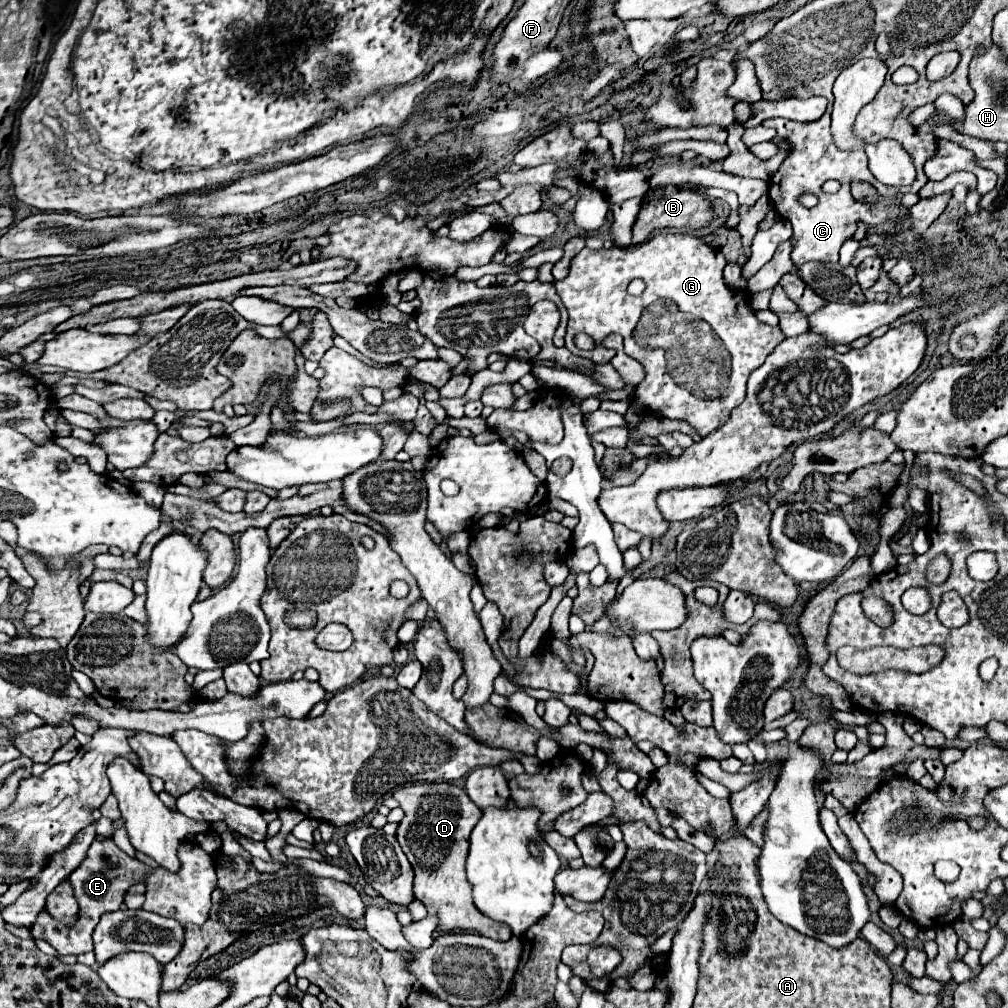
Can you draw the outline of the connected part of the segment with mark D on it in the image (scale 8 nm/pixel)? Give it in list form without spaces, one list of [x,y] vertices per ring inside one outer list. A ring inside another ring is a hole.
[[[455,782],[407,784],[393,790],[393,798],[399,802],[405,814],[399,822],[397,842],[401,844],[415,870],[415,898],[427,906],[429,914],[439,916],[437,930],[471,930],[493,940],[509,940],[511,928],[507,924],[495,922],[493,918],[487,918],[487,914],[475,906],[471,898],[471,884],[465,876],[469,834],[483,816],[481,808],[475,806],[467,792]]]

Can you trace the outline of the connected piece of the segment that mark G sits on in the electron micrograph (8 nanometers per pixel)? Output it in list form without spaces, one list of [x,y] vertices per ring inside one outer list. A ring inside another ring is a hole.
[[[657,232],[647,242],[639,246],[611,246],[611,248],[583,248],[579,254],[571,258],[569,276],[565,280],[555,282],[555,290],[569,312],[565,346],[579,356],[593,360],[595,364],[607,364],[613,356],[613,348],[605,348],[601,342],[609,334],[623,336],[623,350],[639,360],[647,376],[641,382],[641,400],[639,404],[645,410],[651,410],[657,418],[671,420],[687,420],[701,436],[721,428],[731,410],[739,406],[745,398],[745,384],[751,370],[759,368],[767,354],[775,350],[775,346],[785,338],[777,326],[761,324],[749,306],[749,294],[729,290],[723,282],[725,258],[721,252],[701,242],[697,236],[681,234],[681,232]],[[633,278],[641,278],[645,282],[645,290],[639,296],[627,292],[627,286]],[[657,300],[673,302],[681,312],[691,314],[697,320],[709,324],[713,334],[725,346],[725,378],[715,378],[717,392],[715,396],[699,396],[699,392],[689,390],[685,384],[677,384],[669,372],[665,350],[643,346],[635,338],[637,322],[647,306]],[[583,332],[593,338],[593,350],[581,350],[575,346],[573,338]]]

